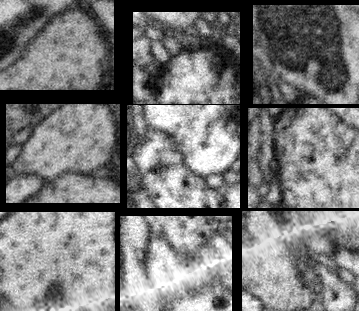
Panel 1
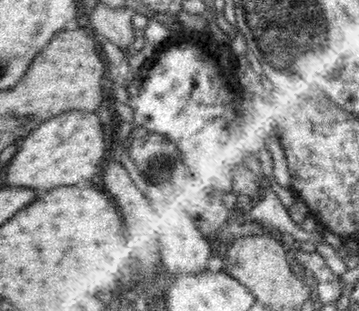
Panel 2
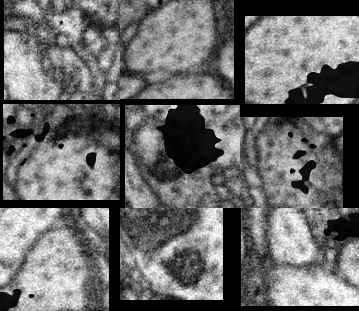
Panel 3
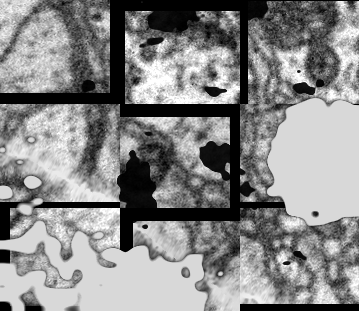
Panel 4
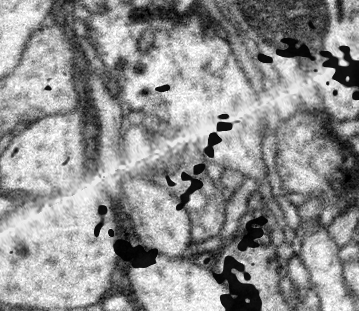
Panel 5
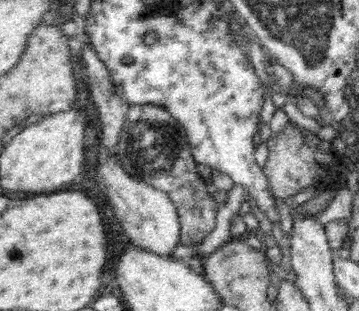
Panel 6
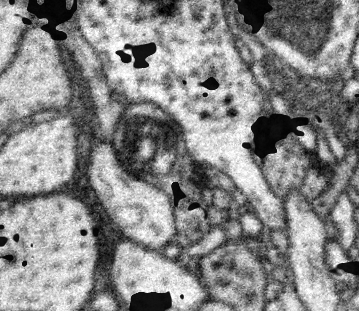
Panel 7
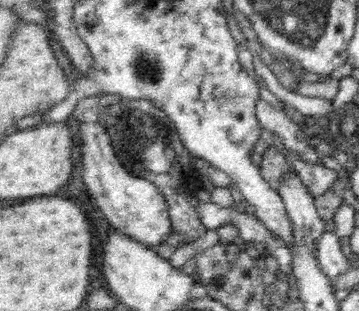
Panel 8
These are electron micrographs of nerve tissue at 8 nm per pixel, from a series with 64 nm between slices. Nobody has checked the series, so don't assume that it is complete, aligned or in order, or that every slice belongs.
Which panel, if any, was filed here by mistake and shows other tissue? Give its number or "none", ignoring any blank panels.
none

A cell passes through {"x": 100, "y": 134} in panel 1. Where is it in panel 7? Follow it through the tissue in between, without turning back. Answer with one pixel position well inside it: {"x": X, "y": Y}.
{"x": 43, "y": 159}

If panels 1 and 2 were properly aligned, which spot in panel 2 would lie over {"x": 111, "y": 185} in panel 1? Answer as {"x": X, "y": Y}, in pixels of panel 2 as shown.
{"x": 107, "y": 193}

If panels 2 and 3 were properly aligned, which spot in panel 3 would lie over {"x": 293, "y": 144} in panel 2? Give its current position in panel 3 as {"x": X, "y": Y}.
{"x": 270, "y": 164}

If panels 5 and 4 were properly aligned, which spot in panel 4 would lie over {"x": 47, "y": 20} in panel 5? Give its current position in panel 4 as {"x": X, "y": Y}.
{"x": 36, "y": 3}

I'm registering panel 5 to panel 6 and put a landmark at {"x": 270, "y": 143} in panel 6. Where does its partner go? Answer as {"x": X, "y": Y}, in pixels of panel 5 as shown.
{"x": 276, "y": 140}

